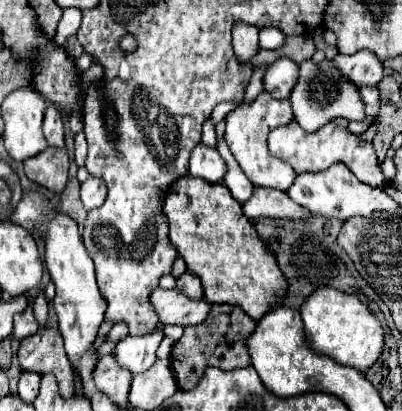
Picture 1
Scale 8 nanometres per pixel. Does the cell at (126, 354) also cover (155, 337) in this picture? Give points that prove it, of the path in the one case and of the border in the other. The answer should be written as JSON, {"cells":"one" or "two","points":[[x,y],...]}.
{"cells":"one","points":[[140,344]]}

